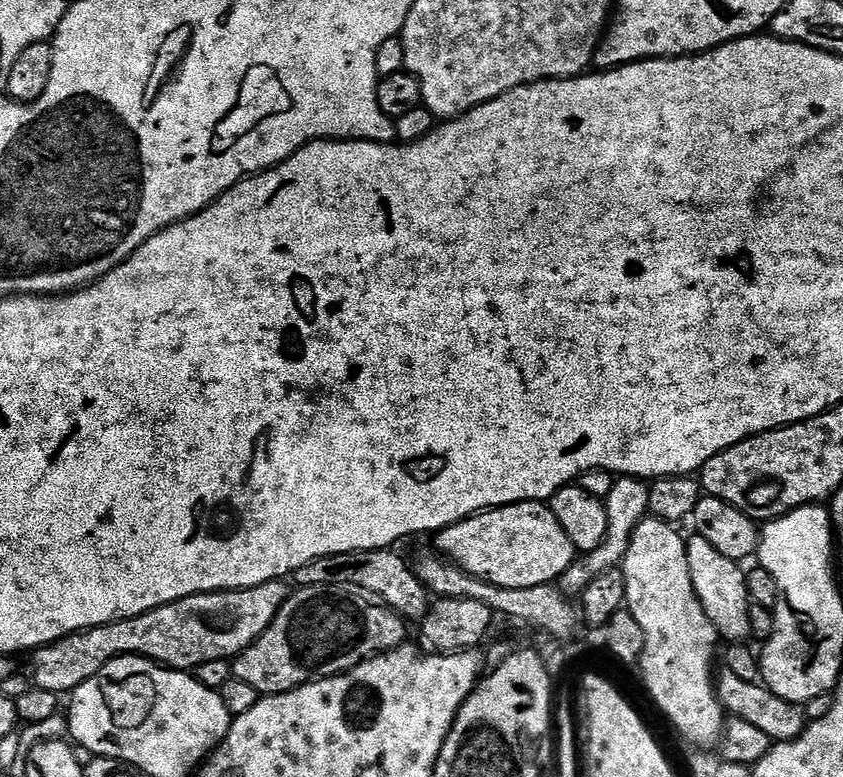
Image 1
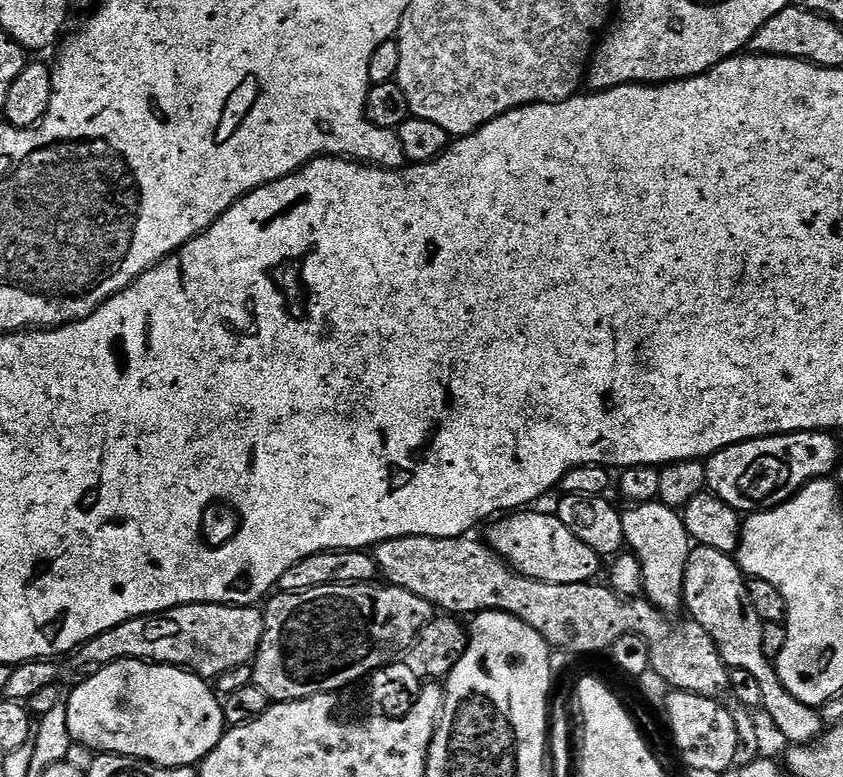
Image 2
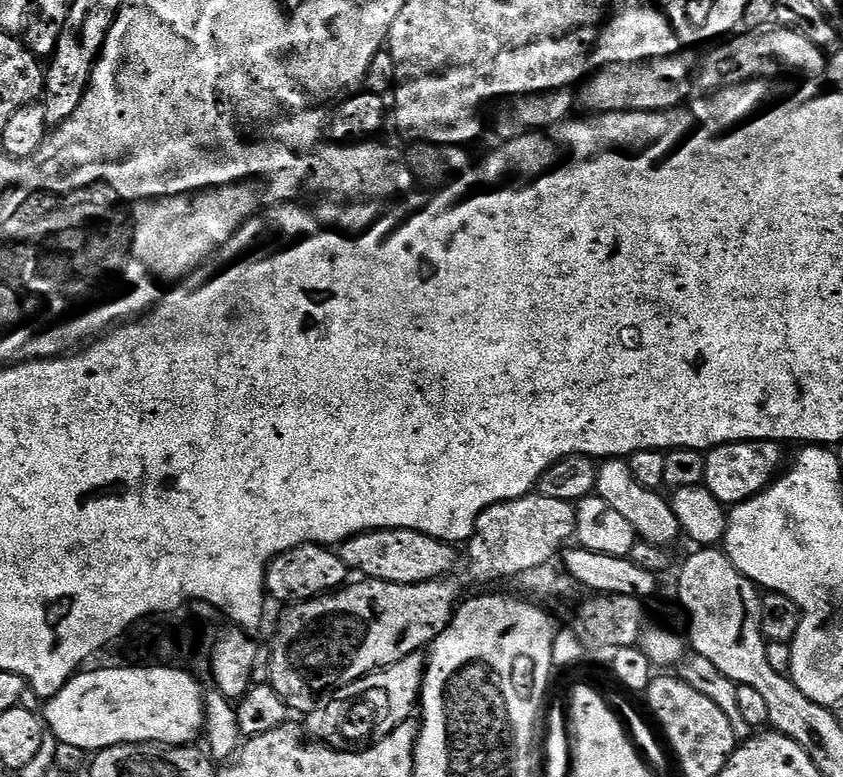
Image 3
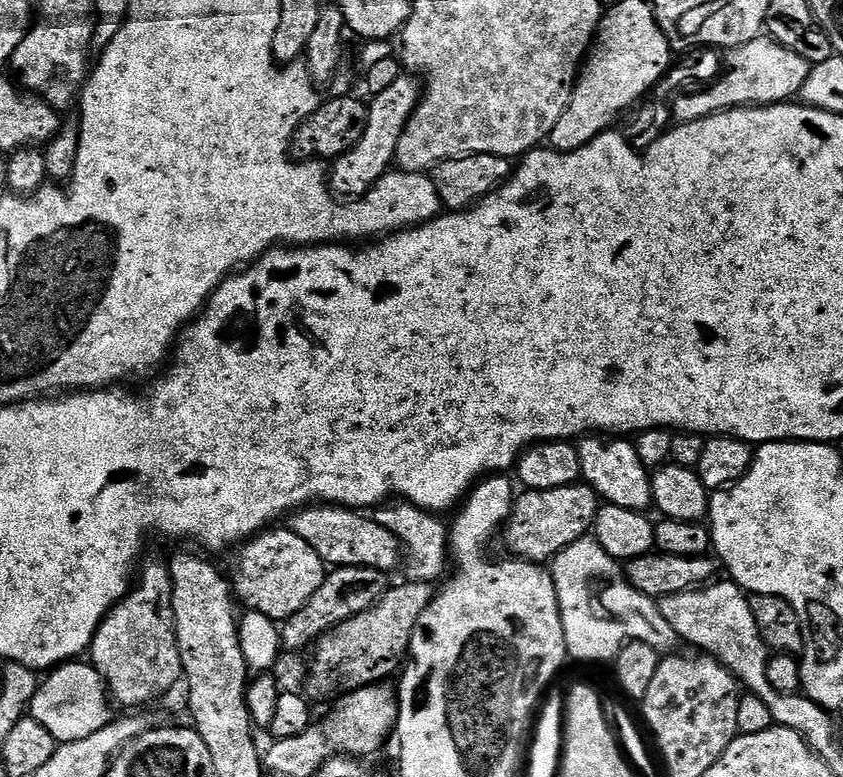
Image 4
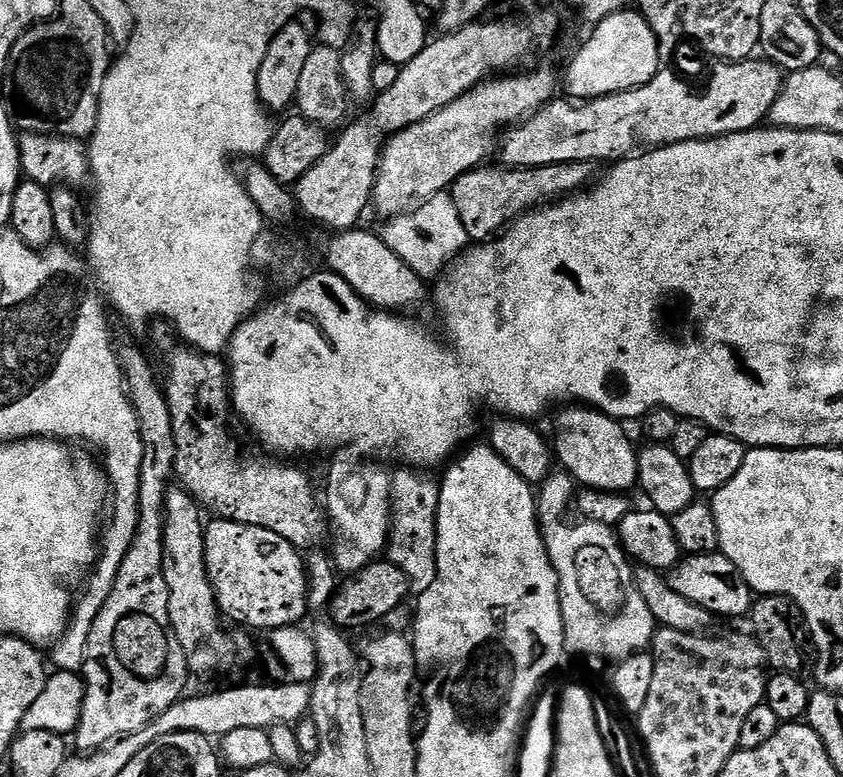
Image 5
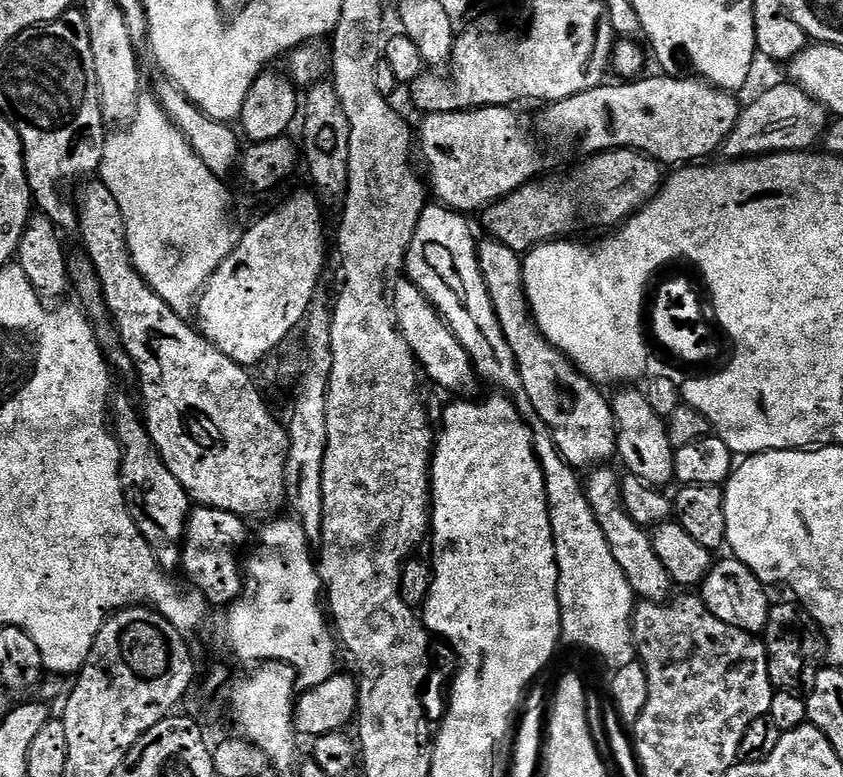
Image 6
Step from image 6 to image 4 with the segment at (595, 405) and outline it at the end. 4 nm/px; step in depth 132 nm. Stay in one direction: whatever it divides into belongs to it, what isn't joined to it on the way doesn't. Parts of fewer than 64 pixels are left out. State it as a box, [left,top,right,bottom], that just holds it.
[578,438,652,510]

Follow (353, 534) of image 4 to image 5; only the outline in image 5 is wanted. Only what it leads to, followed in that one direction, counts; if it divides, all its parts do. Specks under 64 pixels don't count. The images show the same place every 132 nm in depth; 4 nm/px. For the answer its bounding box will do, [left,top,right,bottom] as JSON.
[151,322,330,550]

